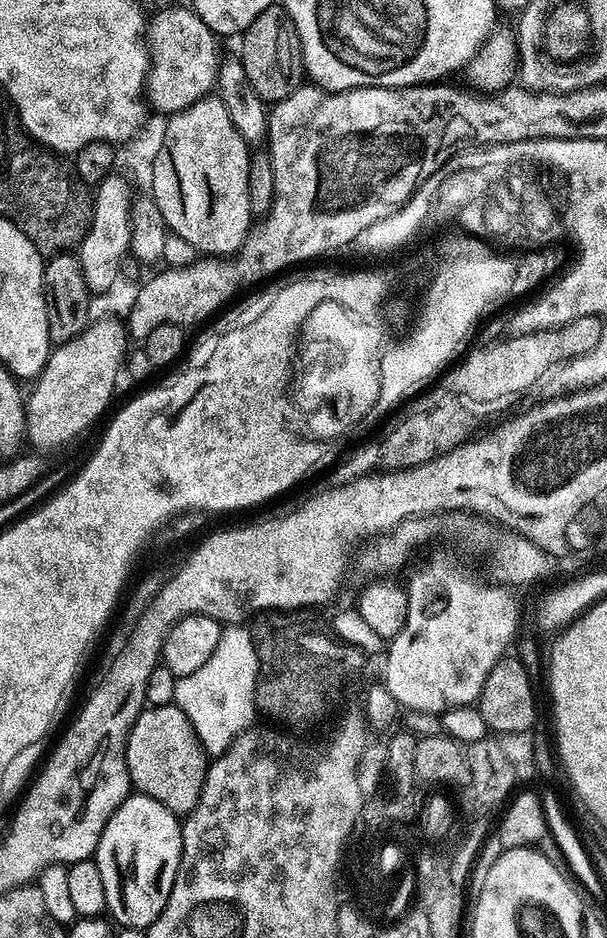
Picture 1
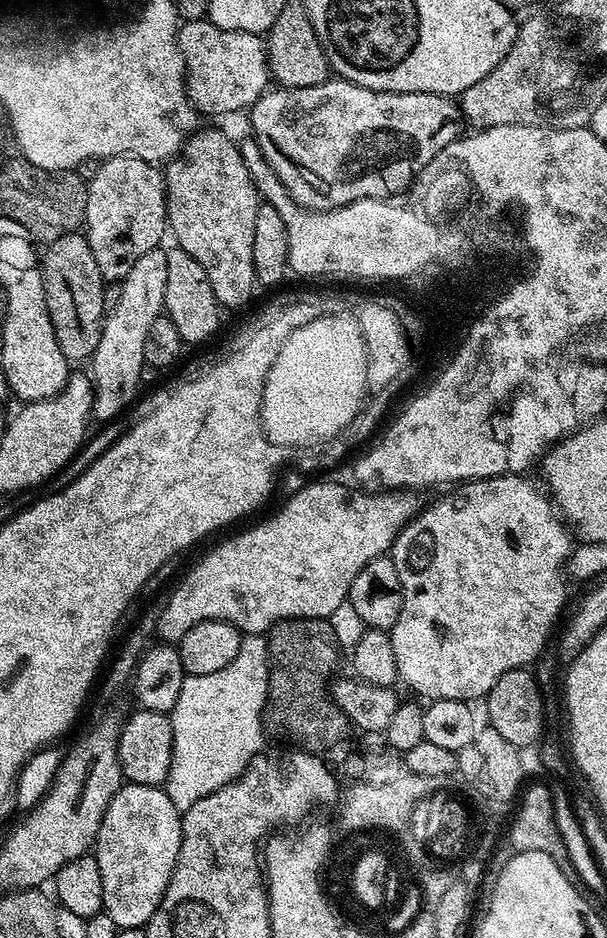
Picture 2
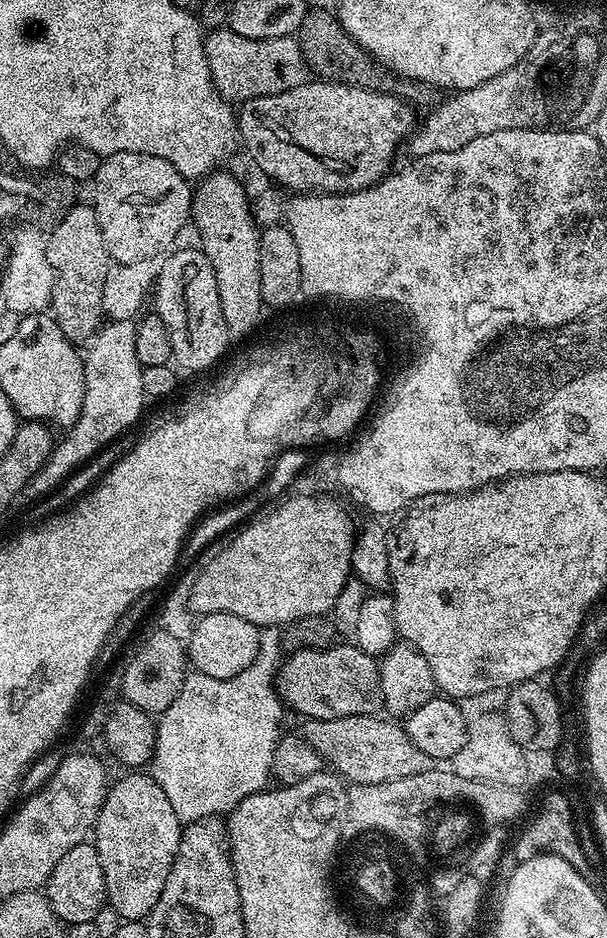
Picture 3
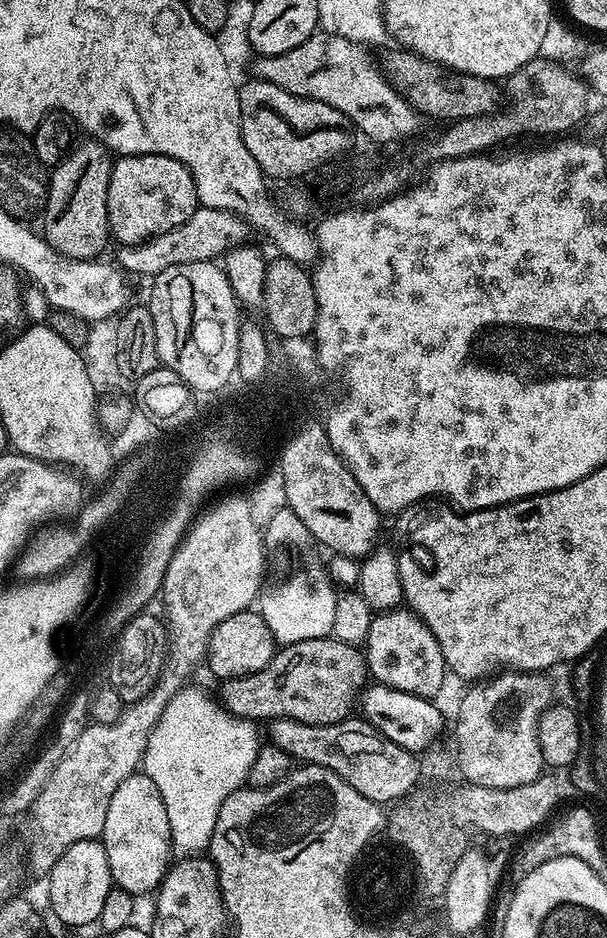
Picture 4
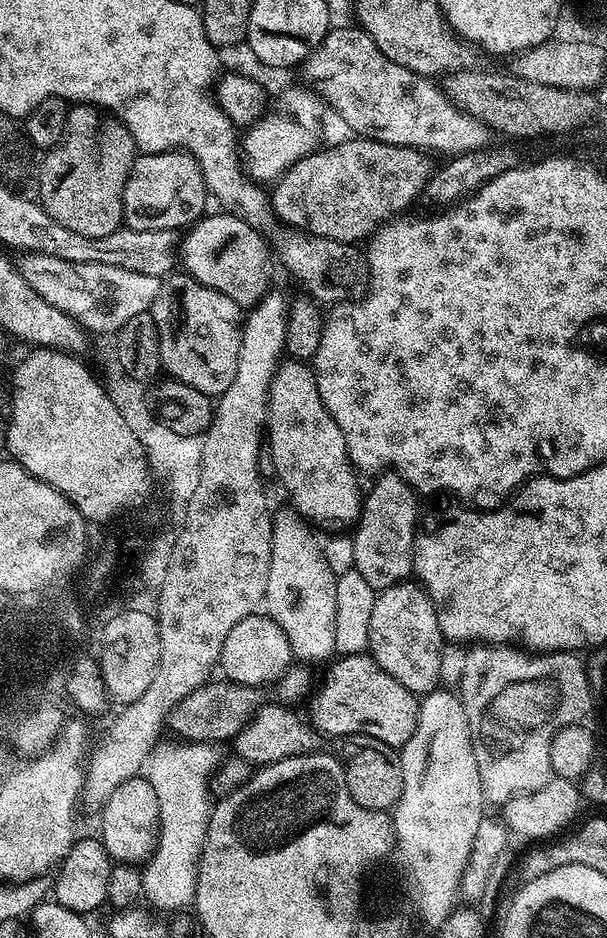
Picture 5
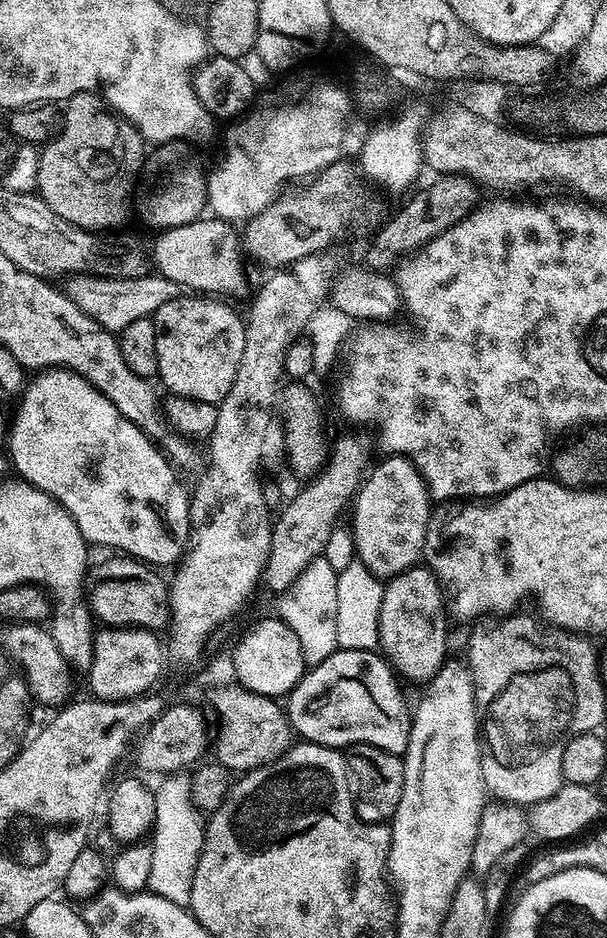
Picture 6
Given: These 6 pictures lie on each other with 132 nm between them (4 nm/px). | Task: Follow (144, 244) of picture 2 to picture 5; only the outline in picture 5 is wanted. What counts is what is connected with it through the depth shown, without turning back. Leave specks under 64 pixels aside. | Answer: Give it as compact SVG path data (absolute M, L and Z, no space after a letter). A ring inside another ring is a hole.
M177 150L174 152L150 152L147 154L140 154L137 155L136 161L132 164L130 174L126 178L126 186L124 187L124 224L134 230L184 230L195 224L197 220L205 215L206 209L204 209L204 203L209 203L209 200L210 193L204 184L200 163L198 163L189 152Z

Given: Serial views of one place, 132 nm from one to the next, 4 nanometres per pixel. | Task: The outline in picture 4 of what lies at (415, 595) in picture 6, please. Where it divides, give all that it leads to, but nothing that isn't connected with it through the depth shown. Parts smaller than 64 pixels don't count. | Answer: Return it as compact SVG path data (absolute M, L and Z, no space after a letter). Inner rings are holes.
M411 610L381 611L373 615L362 651L368 675L375 683L421 696L424 700L436 698L444 688L446 665L442 658L442 646L438 646L438 638L434 638L431 630Z

